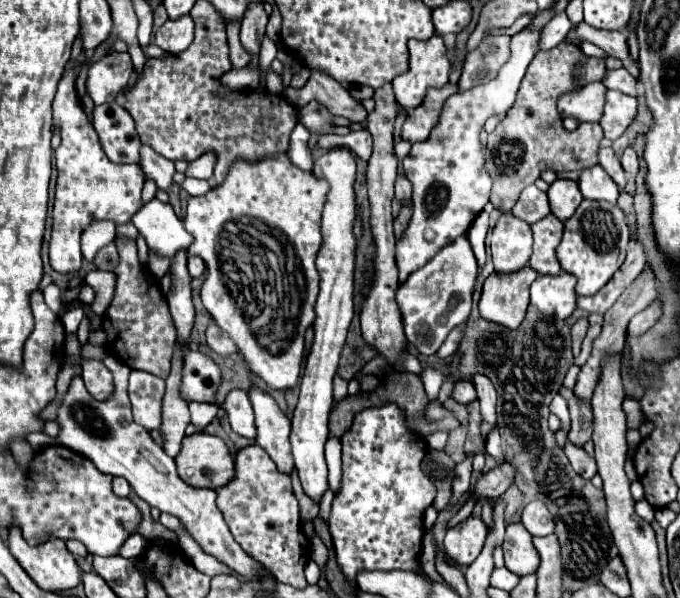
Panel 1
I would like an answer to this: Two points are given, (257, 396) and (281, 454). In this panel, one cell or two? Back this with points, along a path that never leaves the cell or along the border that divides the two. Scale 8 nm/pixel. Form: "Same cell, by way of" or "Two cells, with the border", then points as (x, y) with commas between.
Same cell, by way of (273, 453)

